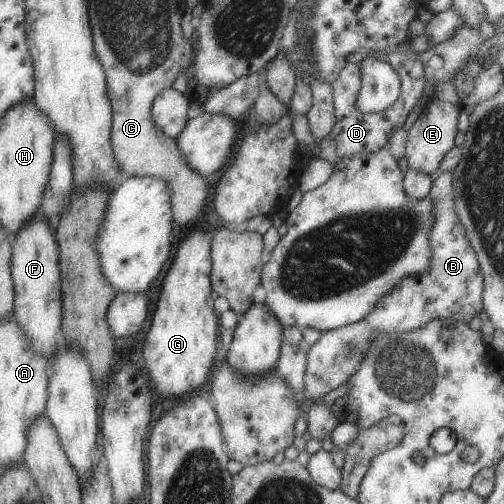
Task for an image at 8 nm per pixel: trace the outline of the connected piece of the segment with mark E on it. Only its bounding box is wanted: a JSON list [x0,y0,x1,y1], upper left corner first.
[404,98,459,177]

